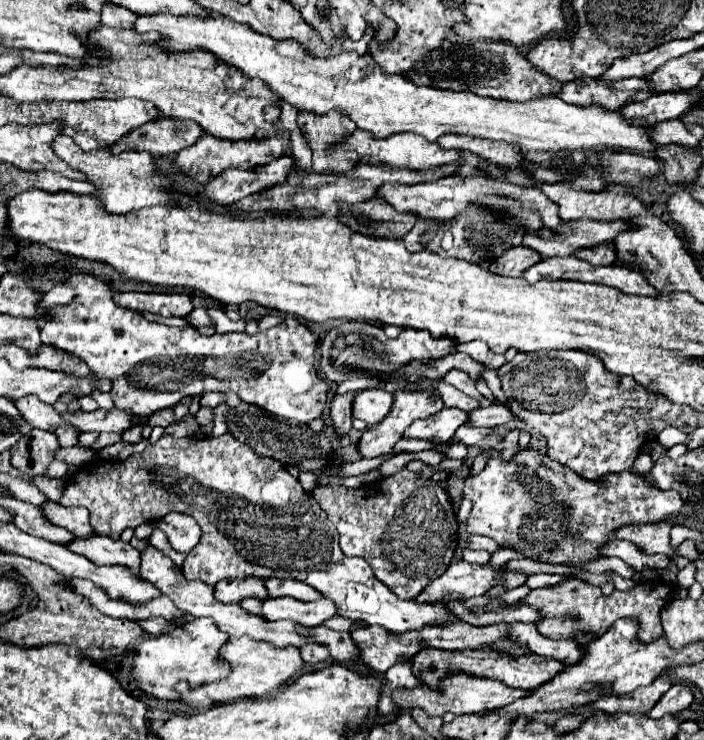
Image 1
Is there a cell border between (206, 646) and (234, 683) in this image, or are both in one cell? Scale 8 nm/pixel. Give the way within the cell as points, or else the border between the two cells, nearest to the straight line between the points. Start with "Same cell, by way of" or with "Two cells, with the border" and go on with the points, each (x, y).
Two cells, with the border (210, 684), (211, 682), (218, 682), (226, 678), (232, 672), (229, 662), (220, 657), (221, 648), (227, 641)

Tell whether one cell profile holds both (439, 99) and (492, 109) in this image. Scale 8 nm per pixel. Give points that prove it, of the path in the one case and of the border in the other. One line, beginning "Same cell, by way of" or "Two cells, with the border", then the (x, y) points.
Same cell, by way of (465, 103)

